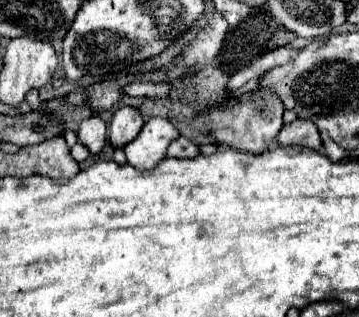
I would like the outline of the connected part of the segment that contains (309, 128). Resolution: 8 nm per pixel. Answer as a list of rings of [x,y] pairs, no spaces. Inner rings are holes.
[[[297,118],[291,124],[283,124],[281,132],[277,134],[277,142],[281,146],[299,144],[311,150],[321,150],[319,130],[315,128],[315,124],[311,124],[311,120],[303,120],[303,118]]]

